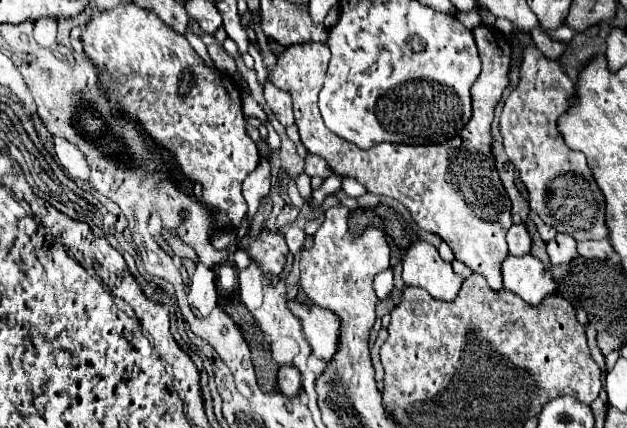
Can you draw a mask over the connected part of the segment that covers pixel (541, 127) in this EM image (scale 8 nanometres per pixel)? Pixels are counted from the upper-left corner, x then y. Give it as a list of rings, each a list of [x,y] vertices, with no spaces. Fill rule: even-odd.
[[[527,47],[523,51],[523,65],[521,65],[521,81],[517,89],[509,95],[505,101],[503,113],[501,113],[501,135],[503,135],[503,147],[509,157],[509,161],[519,171],[519,177],[523,185],[529,191],[531,211],[535,211],[547,225],[551,225],[559,233],[569,233],[577,241],[585,239],[605,239],[607,227],[605,227],[605,201],[603,195],[587,167],[585,155],[579,151],[573,151],[565,145],[563,137],[557,131],[557,119],[567,109],[567,101],[573,95],[575,85],[573,81],[561,71],[559,63],[553,59],[547,59],[543,53],[539,53],[535,47]]]

